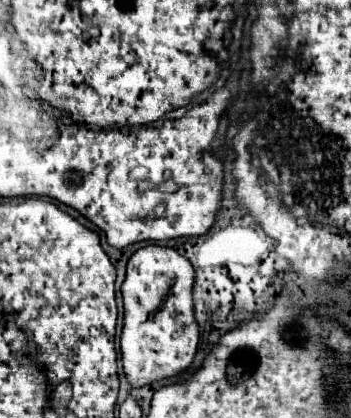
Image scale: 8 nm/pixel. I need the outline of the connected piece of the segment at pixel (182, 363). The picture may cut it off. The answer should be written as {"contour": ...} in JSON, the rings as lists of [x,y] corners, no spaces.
{"contour":[[[148,245],[138,249],[126,269],[126,279],[122,283],[122,299],[124,299],[124,325],[122,325],[122,363],[128,381],[132,387],[142,387],[152,381],[162,381],[180,375],[194,359],[200,329],[194,319],[194,301],[192,301],[192,287],[194,287],[194,267],[176,253],[172,247],[158,247]]]}

